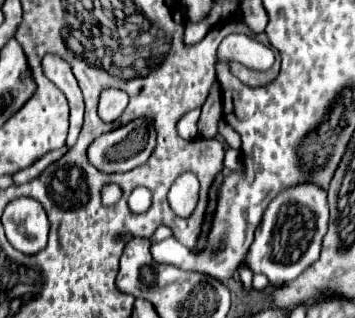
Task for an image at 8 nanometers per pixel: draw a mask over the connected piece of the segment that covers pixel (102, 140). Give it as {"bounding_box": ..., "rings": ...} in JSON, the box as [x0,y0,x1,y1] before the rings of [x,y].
{"bounding_box":[87,118,157,174],"rings":[[[139,118],[139,120],[131,120],[107,134],[101,134],[99,138],[95,138],[91,142],[91,146],[87,148],[87,156],[89,162],[95,164],[97,170],[113,174],[113,172],[129,172],[137,166],[141,166],[143,162],[149,160],[149,156],[155,150],[155,140],[157,140],[157,132],[153,126],[151,118]]]}

